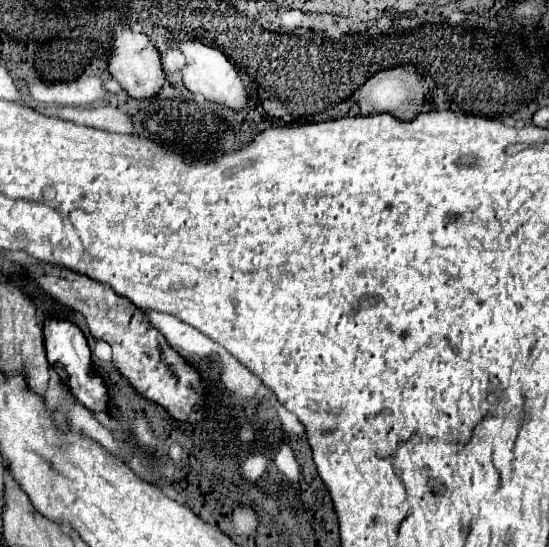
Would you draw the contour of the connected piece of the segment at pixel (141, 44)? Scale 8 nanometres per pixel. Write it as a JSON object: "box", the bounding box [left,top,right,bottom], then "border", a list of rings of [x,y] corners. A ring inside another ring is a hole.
{"box":[109,22,165,100],"border":[[[117,22],[113,28],[113,42],[111,42],[111,58],[109,58],[109,72],[121,84],[121,88],[137,100],[153,98],[161,92],[165,84],[165,72],[161,68],[161,58],[157,48],[149,42],[147,36],[135,36],[123,22]]]}

